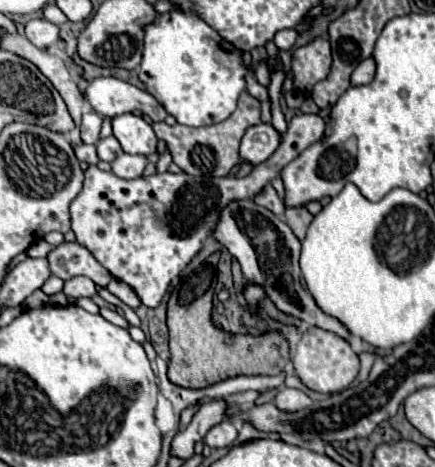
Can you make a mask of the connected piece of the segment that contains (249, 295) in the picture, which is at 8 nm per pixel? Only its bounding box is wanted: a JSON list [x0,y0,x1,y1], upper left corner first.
[244,284,264,308]

